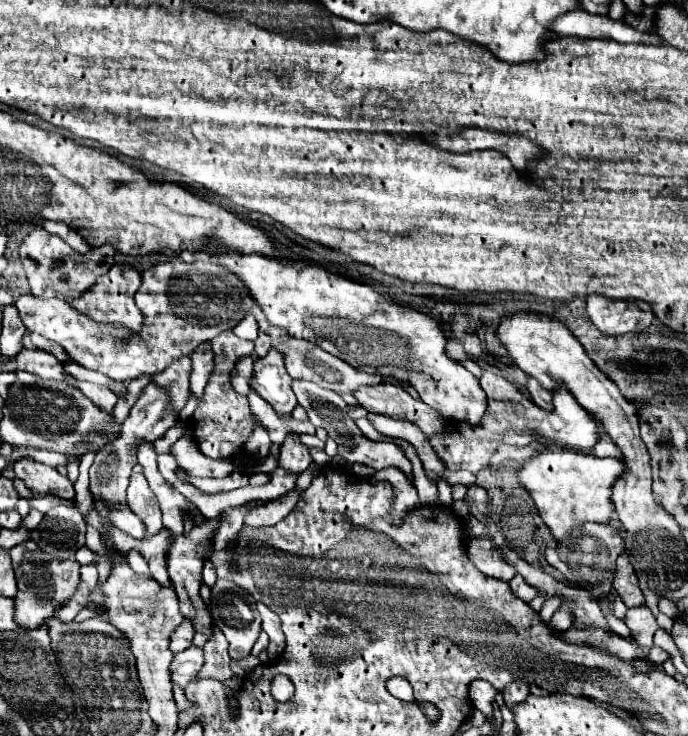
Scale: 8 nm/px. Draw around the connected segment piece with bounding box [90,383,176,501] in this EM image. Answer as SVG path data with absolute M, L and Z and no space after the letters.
M150 383L138 397L138 401L134 403L128 419L122 423L122 435L112 441L112 443L106 443L102 447L100 453L96 453L96 459L94 459L94 465L90 467L90 491L94 495L102 495L110 501L124 501L126 499L126 487L128 487L128 477L130 477L130 471L132 467L138 463L136 459L136 453L138 453L138 447L146 441L154 441L154 439L160 439L166 435L166 431L176 423L174 419L174 413L170 409L170 403L168 403L168 393Z

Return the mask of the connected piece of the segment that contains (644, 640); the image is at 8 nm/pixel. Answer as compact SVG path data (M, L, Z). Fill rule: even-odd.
M634 607L634 609L628 609L626 617L624 617L624 623L630 627L636 643L640 647L646 647L650 649L652 647L652 637L658 629L658 623L654 619L654 615L650 613L648 607Z

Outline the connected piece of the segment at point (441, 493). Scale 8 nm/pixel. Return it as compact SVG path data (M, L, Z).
M440 477L440 481L438 481L438 499L440 504L442 505L452 505L452 497L450 497L450 491L452 491L452 487L446 483L446 481L442 481L442 477Z

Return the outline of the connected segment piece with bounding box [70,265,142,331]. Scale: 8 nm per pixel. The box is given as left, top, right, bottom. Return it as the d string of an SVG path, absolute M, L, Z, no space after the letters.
M114 265L106 275L102 275L98 279L98 283L88 289L86 293L82 293L82 297L70 301L70 305L74 309L78 309L80 313L86 313L88 317L92 317L94 321L102 321L102 323L122 323L132 331L140 331L142 327L142 313L134 303L134 293L140 287L140 273L130 269L130 271L122 271L118 265Z

